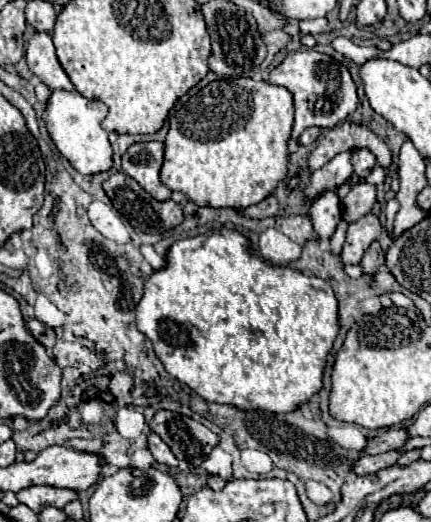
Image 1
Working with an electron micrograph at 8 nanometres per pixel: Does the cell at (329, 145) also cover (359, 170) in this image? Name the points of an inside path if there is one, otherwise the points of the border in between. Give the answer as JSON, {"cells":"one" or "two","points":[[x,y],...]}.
{"cells":"two","points":[[350,152],[353,149],[360,149],[361,147],[369,148],[377,156],[376,158],[378,164]]}

